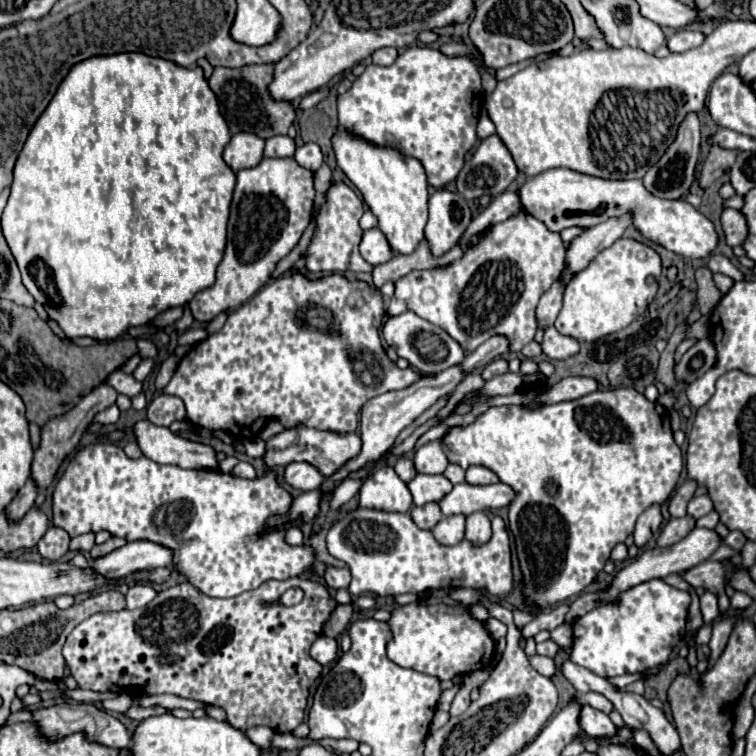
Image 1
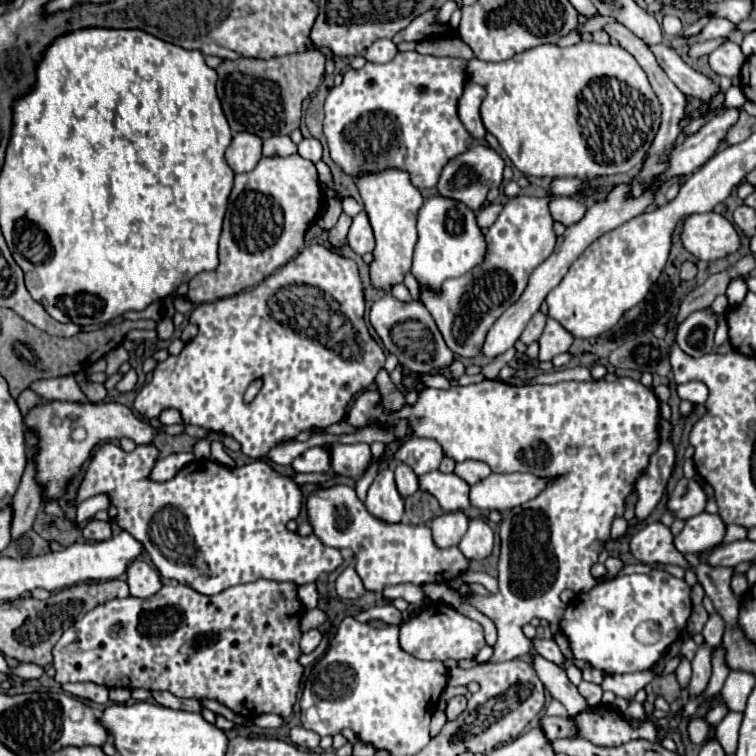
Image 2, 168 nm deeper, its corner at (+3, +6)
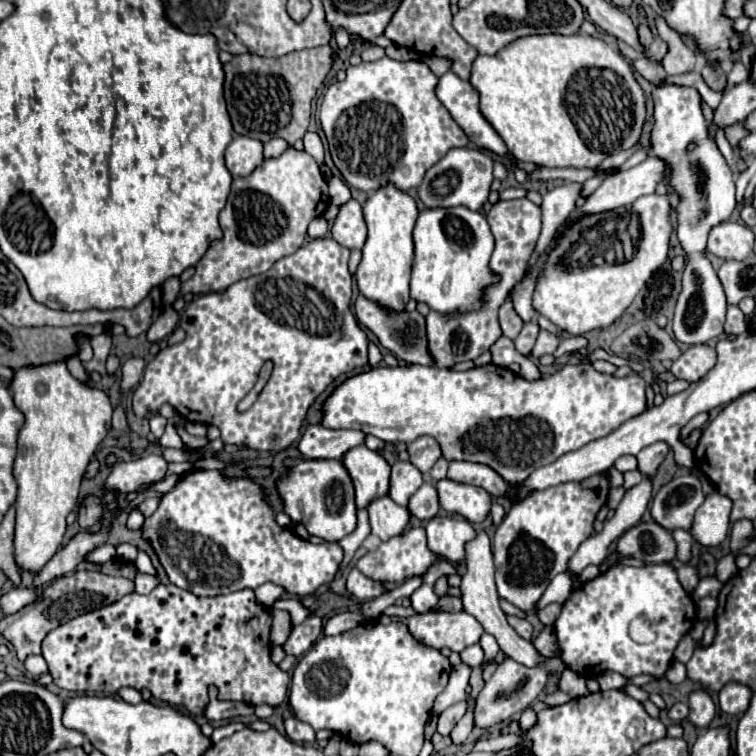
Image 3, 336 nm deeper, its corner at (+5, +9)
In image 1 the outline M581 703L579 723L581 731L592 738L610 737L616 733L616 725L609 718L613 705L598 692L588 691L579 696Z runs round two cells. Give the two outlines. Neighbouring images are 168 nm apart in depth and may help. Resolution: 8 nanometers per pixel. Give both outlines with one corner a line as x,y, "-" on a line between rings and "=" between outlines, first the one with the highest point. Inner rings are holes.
588,691
586,694
580,695
579,698
580,703
589,704
592,708
596,708
596,711
602,711
610,715
610,711
613,710
612,702
598,692
=
581,703
579,723
581,731
592,738
610,737
616,733
616,725
609,718
609,714
596,711
589,704

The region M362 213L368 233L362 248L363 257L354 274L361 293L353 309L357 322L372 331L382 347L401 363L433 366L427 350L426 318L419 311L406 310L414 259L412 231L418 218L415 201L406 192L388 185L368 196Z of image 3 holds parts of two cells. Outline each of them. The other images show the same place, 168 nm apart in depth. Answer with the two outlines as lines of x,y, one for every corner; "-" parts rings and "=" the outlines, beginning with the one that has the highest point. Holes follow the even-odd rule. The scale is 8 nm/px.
388,185
368,196
362,205
362,213
368,233
362,248
363,257
354,274
359,293
384,310
402,313
410,301
414,259
412,231
418,218
418,208
406,192
=
359,295
354,303
353,312
363,328
372,331
379,339
380,344
391,351
394,357
398,358
403,364
418,364
433,366
431,355
427,350
427,335
426,335
426,318
420,315
419,311
408,310
402,313
395,311
387,311
379,307
374,301
369,301
363,295

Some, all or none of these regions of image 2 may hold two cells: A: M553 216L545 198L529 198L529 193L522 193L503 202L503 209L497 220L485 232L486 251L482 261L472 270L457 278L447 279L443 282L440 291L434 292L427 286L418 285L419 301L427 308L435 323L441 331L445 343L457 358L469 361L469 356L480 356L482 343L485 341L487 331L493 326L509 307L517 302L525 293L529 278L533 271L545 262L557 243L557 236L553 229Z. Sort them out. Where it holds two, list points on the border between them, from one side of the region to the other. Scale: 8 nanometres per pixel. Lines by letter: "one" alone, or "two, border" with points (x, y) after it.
A: one

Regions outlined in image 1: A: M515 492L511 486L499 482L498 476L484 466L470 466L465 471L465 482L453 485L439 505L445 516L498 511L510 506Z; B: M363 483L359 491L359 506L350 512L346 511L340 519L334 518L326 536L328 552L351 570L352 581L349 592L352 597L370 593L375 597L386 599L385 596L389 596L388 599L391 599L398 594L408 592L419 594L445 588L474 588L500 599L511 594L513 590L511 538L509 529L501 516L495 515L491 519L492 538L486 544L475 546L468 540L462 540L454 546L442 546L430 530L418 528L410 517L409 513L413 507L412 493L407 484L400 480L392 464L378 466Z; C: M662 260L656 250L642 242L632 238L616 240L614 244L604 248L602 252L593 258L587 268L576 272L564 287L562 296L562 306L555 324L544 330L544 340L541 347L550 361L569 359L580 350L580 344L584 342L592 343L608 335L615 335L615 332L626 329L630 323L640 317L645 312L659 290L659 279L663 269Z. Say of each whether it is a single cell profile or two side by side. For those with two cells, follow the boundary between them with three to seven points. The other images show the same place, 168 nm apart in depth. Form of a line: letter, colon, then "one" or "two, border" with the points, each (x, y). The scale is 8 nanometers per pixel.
A: two, border (465, 481), (473, 484), (498, 482)
B: two, border (359, 506), (384, 511), (408, 513)
C: two, border (553, 326), (564, 335), (572, 337), (579, 344)

